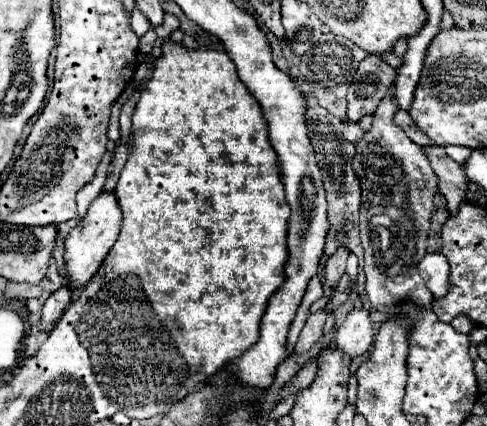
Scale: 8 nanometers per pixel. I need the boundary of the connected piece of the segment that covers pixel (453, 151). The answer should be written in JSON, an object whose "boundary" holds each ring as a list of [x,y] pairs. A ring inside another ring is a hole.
{"boundary":[[[445,146],[445,152],[459,164],[465,164],[467,154],[471,154],[471,150],[465,148],[465,146]]]}

